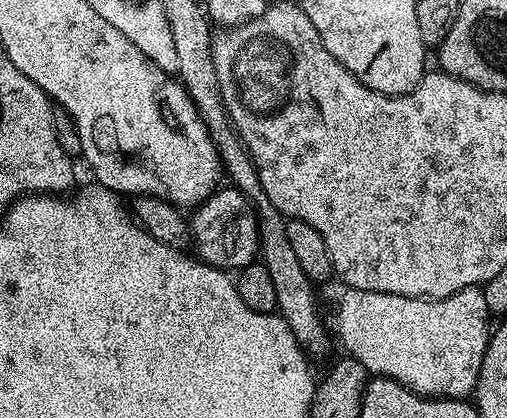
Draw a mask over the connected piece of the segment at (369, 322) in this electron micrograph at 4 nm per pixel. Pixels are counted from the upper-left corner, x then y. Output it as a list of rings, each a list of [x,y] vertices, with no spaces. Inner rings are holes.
[[[480,286],[459,289],[446,299],[408,299],[382,291],[364,291],[350,287],[341,295],[341,339],[352,358],[364,362],[370,376],[394,379],[404,387],[426,397],[465,399],[477,390],[477,378],[483,365],[485,346],[491,334],[491,316],[485,292]]]

